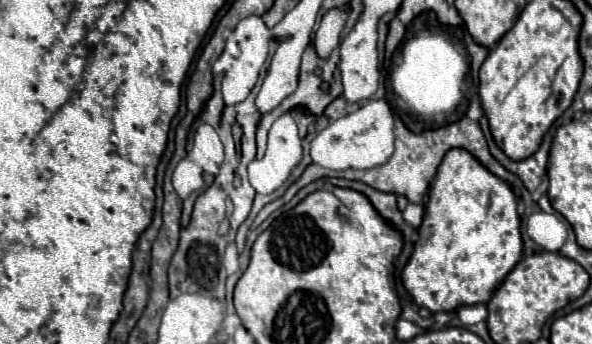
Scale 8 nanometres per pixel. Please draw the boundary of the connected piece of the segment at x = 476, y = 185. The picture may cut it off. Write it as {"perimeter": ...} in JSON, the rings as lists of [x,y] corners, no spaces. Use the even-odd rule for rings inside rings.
{"perimeter":[[[450,150],[444,156],[438,174],[432,180],[418,234],[420,238],[414,244],[414,252],[402,270],[402,284],[412,300],[430,312],[452,312],[460,306],[486,304],[496,286],[522,256],[516,196],[506,182],[488,174],[488,170],[484,170],[484,166],[480,166],[480,162],[476,162],[476,158],[472,158],[466,150]]]}

